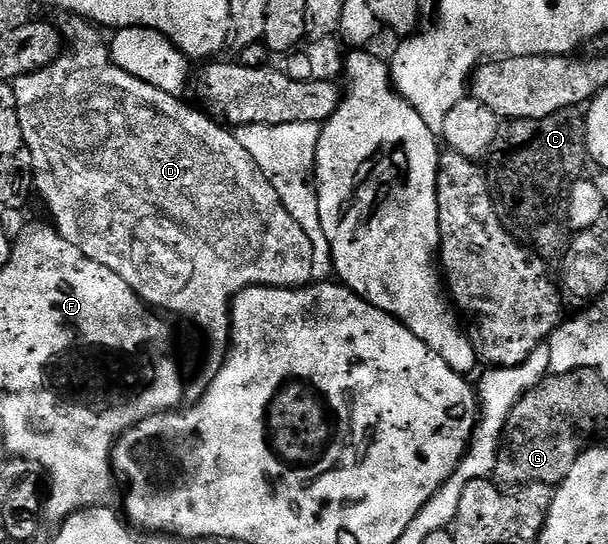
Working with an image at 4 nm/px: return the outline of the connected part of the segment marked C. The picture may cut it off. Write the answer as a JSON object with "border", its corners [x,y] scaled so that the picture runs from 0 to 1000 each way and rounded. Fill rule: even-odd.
{"border":[[[938,200],[933,204],[921,204],[906,215],[887,215],[885,219],[840,219],[826,224],[817,235],[817,250],[811,261],[811,272],[804,278],[801,287],[801,327],[804,331],[804,353],[811,364],[814,377],[814,392],[821,399],[821,406],[834,421],[834,428],[840,428],[855,445],[863,449],[873,461],[883,463],[887,474],[898,480],[921,478],[923,471],[929,467],[929,456],[936,450],[939,438],[939,419],[936,415],[936,357],[951,329],[957,327],[956,314],[965,301],[965,272],[962,267],[962,211],[954,202]]]}

